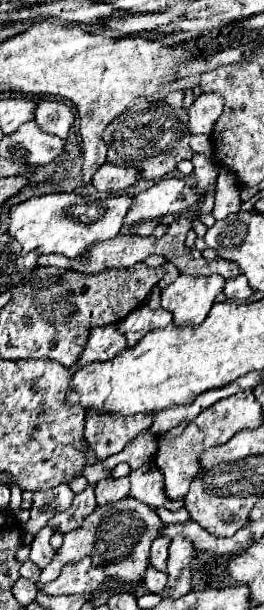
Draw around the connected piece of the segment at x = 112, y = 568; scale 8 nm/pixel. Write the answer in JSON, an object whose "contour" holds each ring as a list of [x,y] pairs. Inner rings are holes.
{"contour":[[[126,496],[126,498],[106,504],[106,506],[98,506],[86,518],[86,522],[82,522],[80,528],[64,534],[64,542],[58,548],[54,562],[50,562],[50,566],[46,566],[40,574],[38,588],[52,582],[64,564],[80,562],[86,556],[90,556],[96,566],[100,564],[106,570],[108,578],[124,580],[124,582],[138,586],[138,584],[142,584],[142,574],[146,572],[148,562],[150,562],[148,550],[150,550],[154,538],[162,536],[164,528],[166,528],[166,524],[160,520],[156,510],[132,496]]]}

